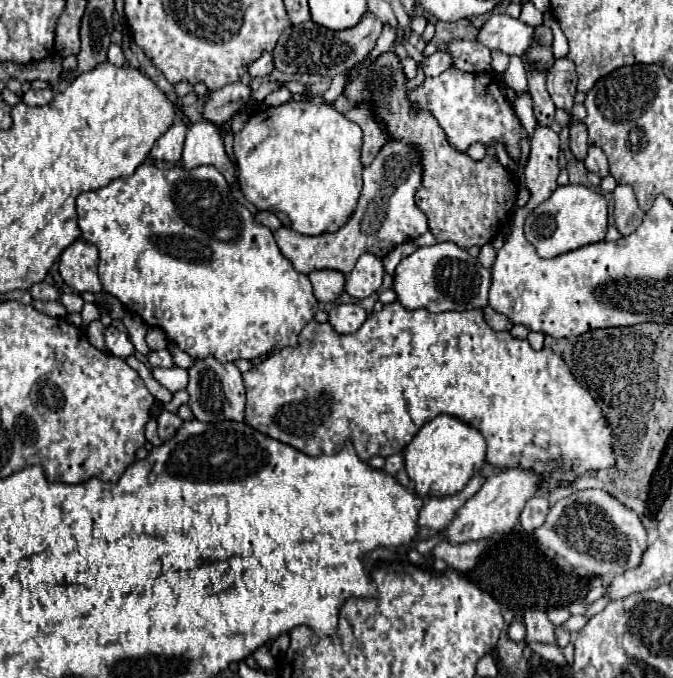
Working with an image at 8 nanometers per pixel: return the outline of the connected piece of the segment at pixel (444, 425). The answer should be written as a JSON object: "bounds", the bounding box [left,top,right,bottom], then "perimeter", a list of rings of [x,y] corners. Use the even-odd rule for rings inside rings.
{"bounds":[404,414,484,498],"perimeter":[[[440,414],[426,422],[404,450],[404,464],[420,498],[444,498],[460,492],[484,464],[484,438],[454,416]]]}

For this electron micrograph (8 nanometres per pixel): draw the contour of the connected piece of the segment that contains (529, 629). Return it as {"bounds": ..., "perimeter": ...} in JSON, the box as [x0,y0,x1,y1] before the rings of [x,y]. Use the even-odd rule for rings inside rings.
{"bounds":[524,608,556,644],"perimeter":[[[536,608],[524,610],[524,626],[526,626],[526,642],[556,644],[554,624],[548,620],[544,610],[536,610]]]}

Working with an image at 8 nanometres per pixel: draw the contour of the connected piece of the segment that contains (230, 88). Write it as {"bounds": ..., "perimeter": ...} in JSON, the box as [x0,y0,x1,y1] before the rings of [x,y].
{"bounds":[202,82,252,124],"perimeter":[[[234,82],[208,96],[202,114],[212,122],[222,124],[228,118],[232,118],[238,110],[242,110],[250,98],[252,98],[250,88],[240,82]]]}

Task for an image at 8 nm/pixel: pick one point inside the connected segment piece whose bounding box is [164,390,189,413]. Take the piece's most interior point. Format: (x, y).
(181, 397)

